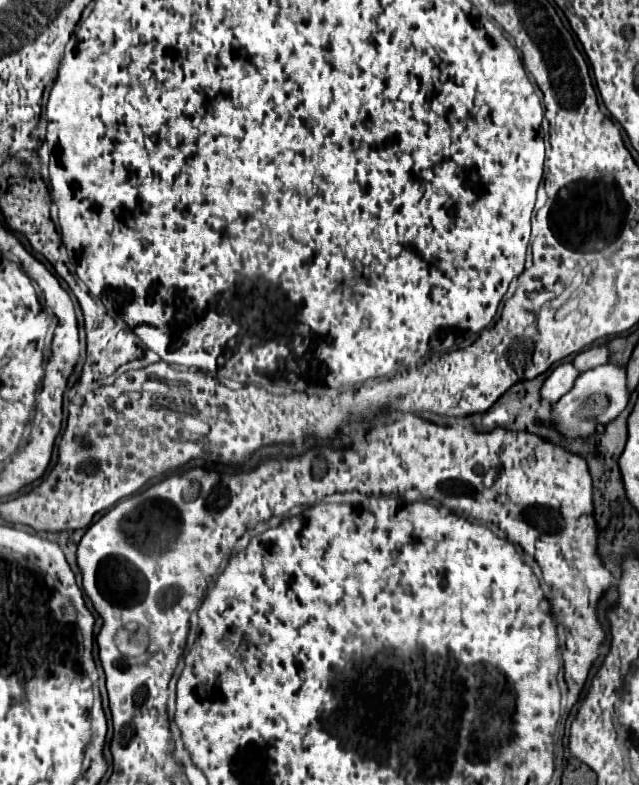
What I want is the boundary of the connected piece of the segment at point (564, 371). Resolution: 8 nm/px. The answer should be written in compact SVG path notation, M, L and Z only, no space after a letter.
M571 362L559 364L551 372L551 376L545 380L545 384L541 388L541 398L547 400L547 402L559 400L563 394L567 394L573 388L577 376L579 376L579 370Z

